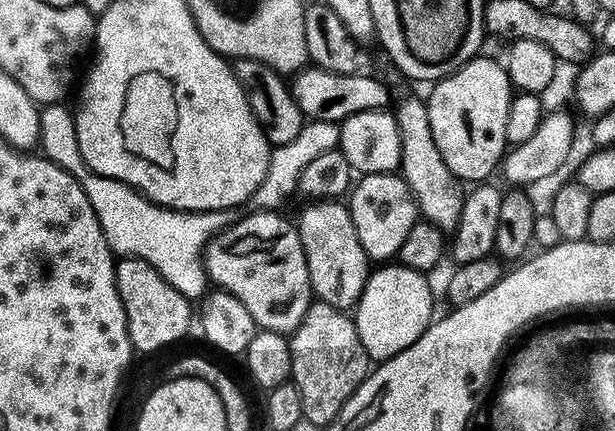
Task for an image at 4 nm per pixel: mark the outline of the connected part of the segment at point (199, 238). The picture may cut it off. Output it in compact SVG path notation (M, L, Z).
M57 104L43 107L40 111L40 140L38 146L42 151L43 157L49 158L54 164L58 164L66 172L70 172L80 182L80 187L86 192L86 196L98 216L98 224L106 236L106 244L112 249L113 255L120 258L146 260L146 264L150 264L155 268L172 288L182 293L184 298L191 302L203 299L210 284L210 279L204 266L204 252L217 234L237 221L240 217L239 211L234 208L231 210L207 211L170 209L170 207L160 206L158 203L151 202L146 195L135 190L133 186L128 186L124 182L107 178L101 174L95 174L84 163L84 157L78 148L76 115L71 109L67 110L66 107L67 105Z

